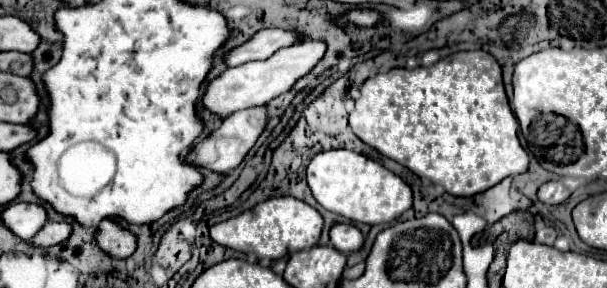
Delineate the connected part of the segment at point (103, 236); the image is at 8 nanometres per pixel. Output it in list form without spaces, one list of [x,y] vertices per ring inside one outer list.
[[[101,221],[99,233],[95,234],[99,247],[114,258],[130,257],[137,248],[137,238],[129,231],[121,229],[113,221]]]

